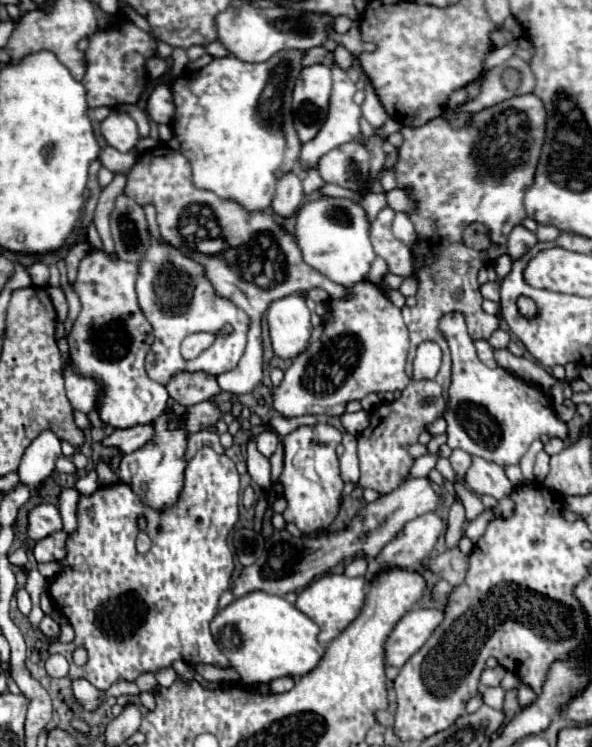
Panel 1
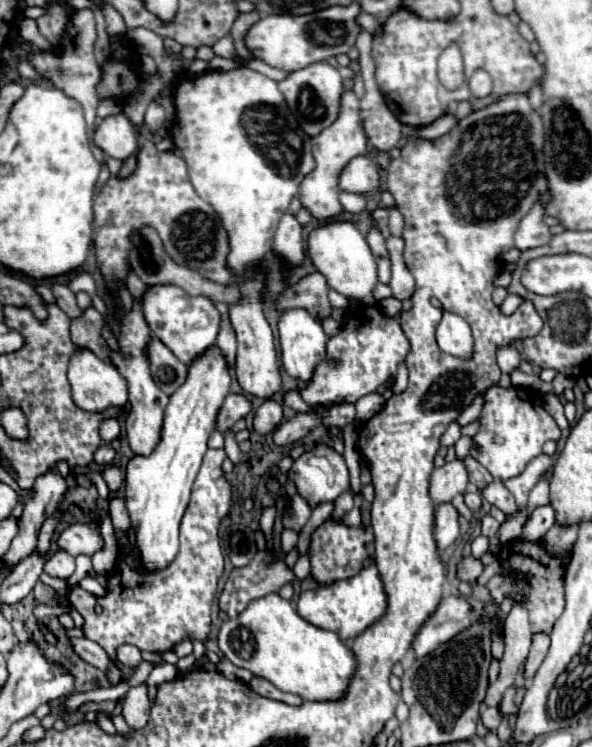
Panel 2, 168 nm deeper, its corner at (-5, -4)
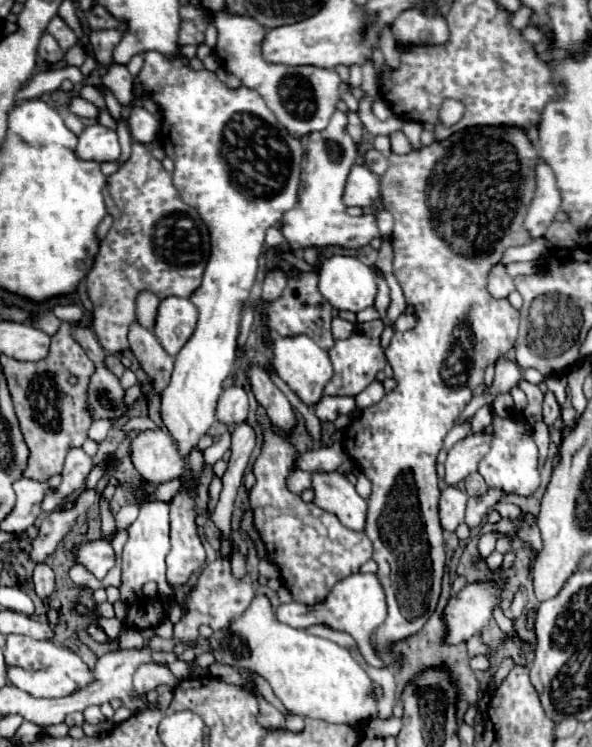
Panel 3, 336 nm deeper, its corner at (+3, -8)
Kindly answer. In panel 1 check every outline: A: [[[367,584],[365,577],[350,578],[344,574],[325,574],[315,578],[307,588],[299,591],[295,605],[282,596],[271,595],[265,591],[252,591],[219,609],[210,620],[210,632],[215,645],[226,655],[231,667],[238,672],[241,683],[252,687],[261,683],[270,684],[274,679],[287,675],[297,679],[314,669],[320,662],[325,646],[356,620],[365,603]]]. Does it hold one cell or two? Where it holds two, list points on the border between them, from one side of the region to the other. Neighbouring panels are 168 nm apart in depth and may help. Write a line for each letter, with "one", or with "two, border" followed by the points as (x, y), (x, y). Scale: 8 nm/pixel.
A: two, border (294, 605), (317, 626), (316, 639), (324, 646)

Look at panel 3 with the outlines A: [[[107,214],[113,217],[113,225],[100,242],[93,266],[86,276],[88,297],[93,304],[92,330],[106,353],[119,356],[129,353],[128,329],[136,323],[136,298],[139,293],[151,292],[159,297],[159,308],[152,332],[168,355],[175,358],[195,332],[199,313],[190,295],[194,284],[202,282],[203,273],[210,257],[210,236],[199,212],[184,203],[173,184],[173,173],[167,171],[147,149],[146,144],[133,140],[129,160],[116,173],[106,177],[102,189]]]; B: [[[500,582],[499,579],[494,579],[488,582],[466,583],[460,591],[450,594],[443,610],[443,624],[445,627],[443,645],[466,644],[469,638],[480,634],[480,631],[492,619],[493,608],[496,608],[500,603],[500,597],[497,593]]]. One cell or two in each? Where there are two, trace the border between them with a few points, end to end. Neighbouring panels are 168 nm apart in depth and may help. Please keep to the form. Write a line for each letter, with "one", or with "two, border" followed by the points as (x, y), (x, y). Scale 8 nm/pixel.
A: two, border (188, 298), (186, 296), (169, 295), (160, 300)
B: one

